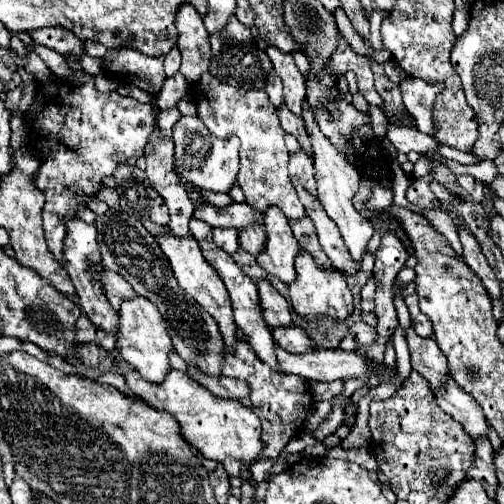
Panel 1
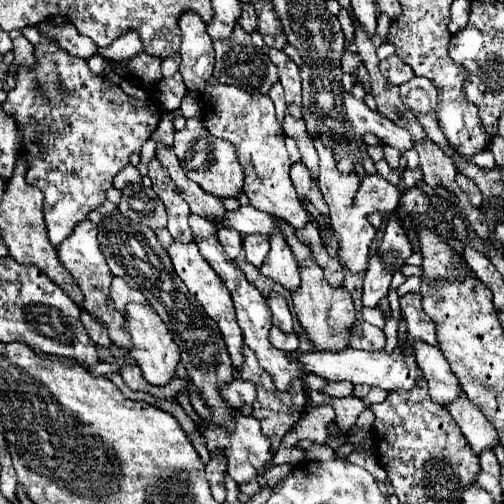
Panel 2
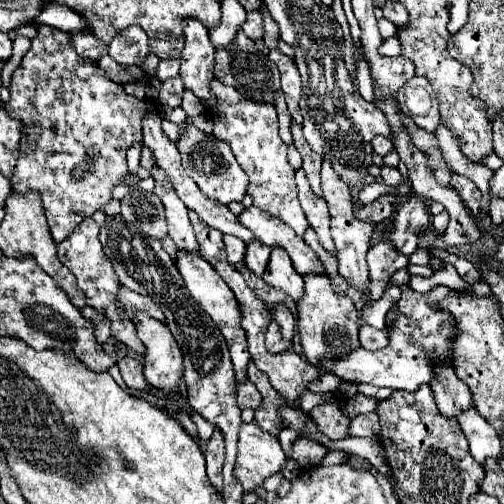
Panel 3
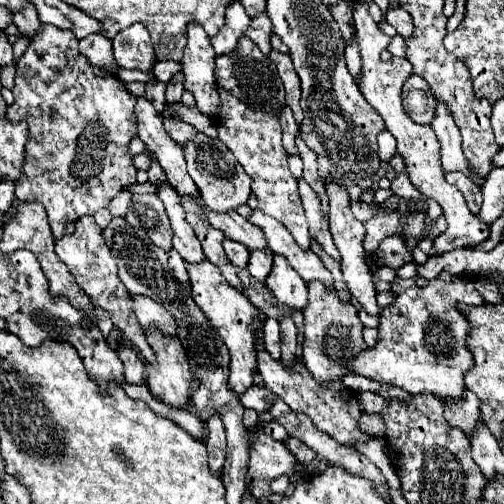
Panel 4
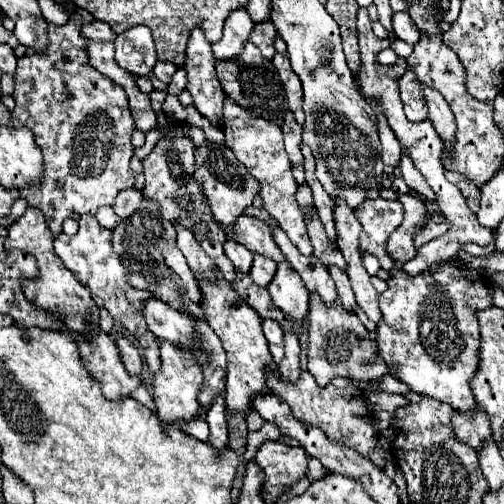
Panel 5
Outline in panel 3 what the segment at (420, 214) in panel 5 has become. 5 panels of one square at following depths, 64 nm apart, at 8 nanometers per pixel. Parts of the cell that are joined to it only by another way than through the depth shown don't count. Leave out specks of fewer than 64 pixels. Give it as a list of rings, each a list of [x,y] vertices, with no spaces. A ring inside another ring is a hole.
[[[380,240],[376,246],[368,250],[368,270],[370,270],[370,302],[378,300],[388,280],[398,268],[408,266],[408,256],[404,256],[390,240]]]

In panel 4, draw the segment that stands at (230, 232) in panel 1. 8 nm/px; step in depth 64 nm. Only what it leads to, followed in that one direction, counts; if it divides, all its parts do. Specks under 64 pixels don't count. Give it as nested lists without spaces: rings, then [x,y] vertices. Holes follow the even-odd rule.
[[[224,240],[224,252],[226,252],[228,260],[230,260],[236,268],[246,268],[246,266],[248,266],[250,252],[248,252],[248,248],[244,248],[242,244],[236,244],[234,240]]]

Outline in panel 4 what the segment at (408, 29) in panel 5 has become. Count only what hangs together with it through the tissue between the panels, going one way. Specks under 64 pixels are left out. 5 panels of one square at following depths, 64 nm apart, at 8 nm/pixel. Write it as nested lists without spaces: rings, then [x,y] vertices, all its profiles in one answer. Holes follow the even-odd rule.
[[[400,6],[400,8],[390,8],[386,14],[386,20],[390,26],[396,28],[396,32],[402,38],[412,38],[414,36],[414,24],[412,24],[412,16]]]

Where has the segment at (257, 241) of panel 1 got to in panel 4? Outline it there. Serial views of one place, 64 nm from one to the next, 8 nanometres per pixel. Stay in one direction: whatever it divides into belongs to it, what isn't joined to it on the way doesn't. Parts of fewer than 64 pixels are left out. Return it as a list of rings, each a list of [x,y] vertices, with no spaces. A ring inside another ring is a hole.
[[[264,250],[264,252],[250,252],[250,262],[248,262],[248,272],[264,282],[268,278],[268,274],[272,272],[272,262],[274,262],[274,254],[272,250]]]

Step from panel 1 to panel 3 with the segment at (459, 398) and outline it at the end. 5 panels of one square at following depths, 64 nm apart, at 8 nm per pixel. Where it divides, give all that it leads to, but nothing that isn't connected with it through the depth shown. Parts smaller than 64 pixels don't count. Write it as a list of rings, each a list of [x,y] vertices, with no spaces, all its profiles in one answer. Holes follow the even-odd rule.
[[[468,412],[468,416],[460,416],[460,426],[470,442],[470,454],[478,464],[486,464],[488,458],[500,462],[502,460],[502,446],[492,426],[476,412]]]

